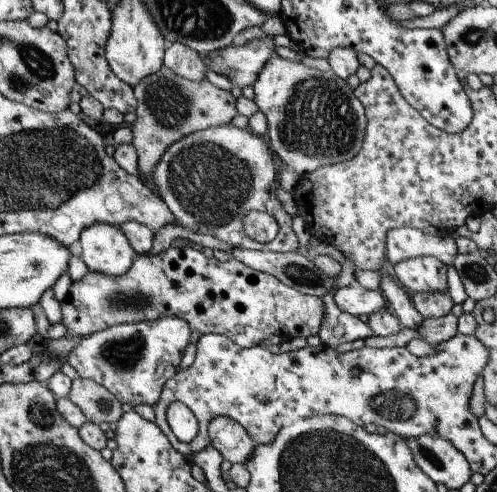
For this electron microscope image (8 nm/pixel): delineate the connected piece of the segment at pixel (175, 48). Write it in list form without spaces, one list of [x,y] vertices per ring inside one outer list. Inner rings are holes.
[[[173,42],[165,50],[163,64],[171,68],[177,75],[200,82],[205,76],[207,68],[200,53],[181,42]]]

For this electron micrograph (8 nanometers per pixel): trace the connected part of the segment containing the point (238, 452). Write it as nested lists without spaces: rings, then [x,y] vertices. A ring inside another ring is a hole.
[[[215,416],[210,420],[207,431],[211,445],[232,464],[245,464],[252,456],[256,443],[250,438],[248,431],[234,419]]]

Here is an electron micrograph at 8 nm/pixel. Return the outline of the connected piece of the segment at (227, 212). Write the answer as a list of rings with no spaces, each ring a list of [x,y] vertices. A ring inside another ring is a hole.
[[[232,123],[210,127],[182,137],[171,144],[155,166],[153,180],[149,184],[153,185],[156,192],[174,213],[177,224],[190,228],[196,234],[210,234],[214,238],[230,243],[234,248],[274,251],[275,253],[294,252],[298,250],[300,244],[294,228],[291,228],[293,216],[286,212],[276,197],[276,189],[280,186],[277,181],[278,171],[273,153],[271,146],[249,128],[240,129],[233,126]],[[250,211],[270,213],[278,221],[279,231],[273,241],[257,243],[245,233],[243,218]]]

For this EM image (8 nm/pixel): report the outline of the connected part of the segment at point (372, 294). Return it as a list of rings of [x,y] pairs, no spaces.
[[[360,284],[339,288],[334,294],[338,308],[354,316],[364,316],[388,308],[380,289],[366,290]]]

